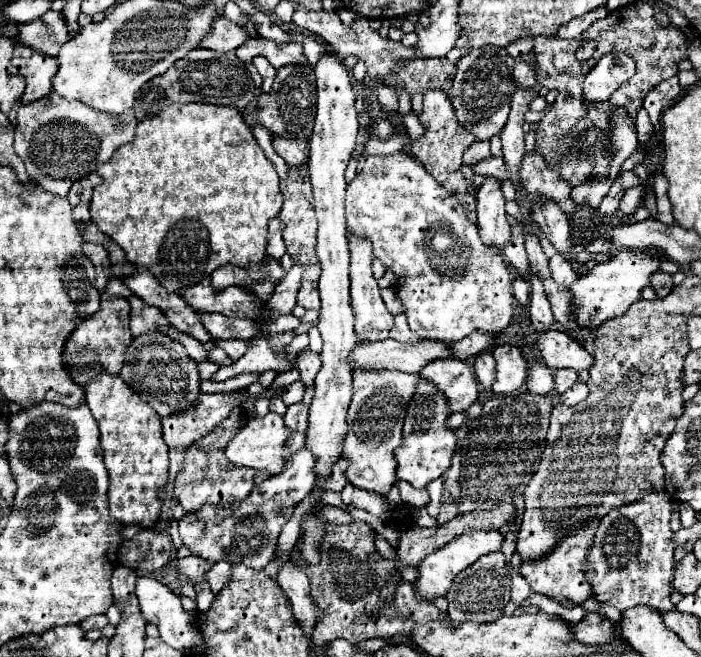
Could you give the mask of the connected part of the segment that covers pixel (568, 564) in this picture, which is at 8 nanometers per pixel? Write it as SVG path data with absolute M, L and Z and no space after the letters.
M593 519L589 521L589 525L585 525L585 529L577 529L577 533L569 533L569 537L565 537L565 541L561 541L561 545L557 545L557 549L549 553L549 557L541 557L541 561L521 561L521 575L529 581L533 593L543 593L551 599L557 599L559 603L569 599L577 605L593 595L593 589L589 589L589 581L585 577L583 567L599 521L601 519Z

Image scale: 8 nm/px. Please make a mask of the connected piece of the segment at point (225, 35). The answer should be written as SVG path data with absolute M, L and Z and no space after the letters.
M221 17L219 21L215 21L209 37L203 39L201 47L227 53L227 51L233 51L233 49L241 47L249 39L251 39L251 35L245 31L245 27L241 27L237 23L231 23L229 19Z

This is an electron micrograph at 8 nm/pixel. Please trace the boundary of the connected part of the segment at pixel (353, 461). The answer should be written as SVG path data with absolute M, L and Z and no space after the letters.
M355 371L353 373L353 399L347 413L349 433L343 439L341 457L349 459L349 469L345 477L351 485L367 491L385 495L395 477L395 451L401 447L401 427L405 419L405 407L417 387L417 373L401 371Z

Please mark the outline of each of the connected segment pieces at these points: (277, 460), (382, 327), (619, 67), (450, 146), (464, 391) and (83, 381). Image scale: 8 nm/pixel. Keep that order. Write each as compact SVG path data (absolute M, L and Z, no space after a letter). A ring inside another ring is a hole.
M267 413L261 419L249 419L249 423L241 427L241 431L237 431L235 437L229 441L229 445L225 447L225 455L235 465L243 465L255 471L267 471L269 475L277 475L281 473L285 461L303 445L305 445L305 435L301 435L299 431L287 429L281 415ZM281 445L287 445L287 449L281 449Z
M349 235L349 249L351 249L351 307L355 313L357 339L363 339L363 341L387 339L389 331L393 327L393 315L387 311L387 307L379 295L377 279L371 273L371 261L373 261L371 245L367 239L357 239L357 237L351 239L351 235Z
M607 53L585 75L583 99L585 105L599 105L609 101L613 91L631 79L635 73L635 61L625 53Z
M431 89L429 93L423 95L423 111L419 115L419 121L425 129L423 137L419 137L417 141L411 141L411 155L415 159L419 159L425 169L451 193L451 195L457 195L457 193L467 193L469 191L469 185L461 173L461 157L465 153L465 149L475 141L475 135L465 129L463 125L459 125L457 121L457 115L455 115L455 109L447 97L447 93L443 89Z
M431 361L421 371L421 377L431 379L445 393L451 413L465 413L479 397L479 383L475 379L471 363L467 361Z
M115 297L115 299L101 301L101 309L75 327L63 351L63 361L75 383L85 387L91 381L91 377L101 371L107 371L113 375L121 371L125 349L131 345L131 339L133 339L129 329L129 319L131 319L129 303L123 297Z

